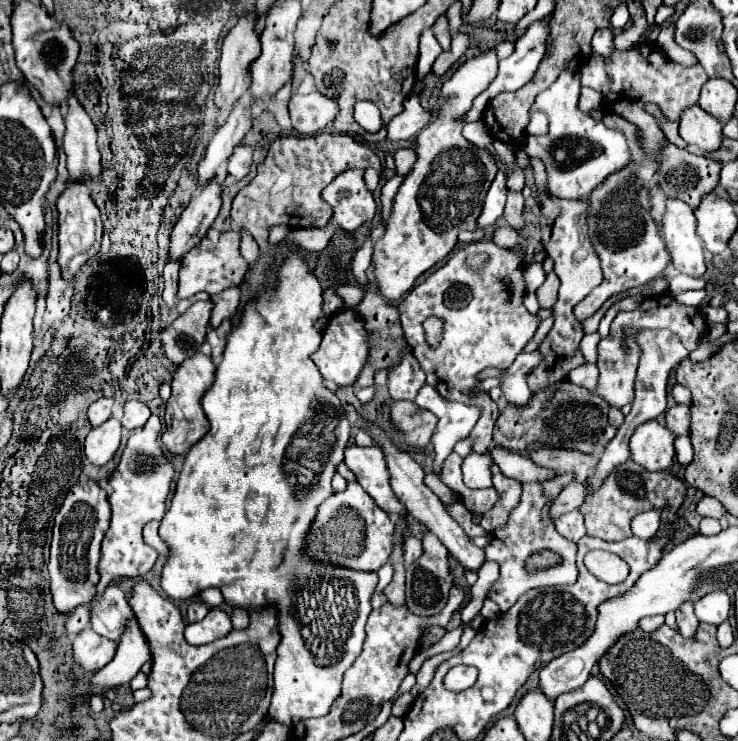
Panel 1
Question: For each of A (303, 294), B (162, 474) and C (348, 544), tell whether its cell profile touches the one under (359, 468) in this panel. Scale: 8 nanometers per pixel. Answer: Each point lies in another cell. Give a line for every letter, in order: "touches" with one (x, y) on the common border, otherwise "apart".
A: touches (343, 452)
B: apart
C: touches (374, 499)

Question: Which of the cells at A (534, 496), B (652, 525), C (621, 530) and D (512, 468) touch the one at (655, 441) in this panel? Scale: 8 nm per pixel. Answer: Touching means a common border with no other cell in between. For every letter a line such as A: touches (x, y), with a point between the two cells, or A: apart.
A: apart
B: apart
C: touches (645, 468)
D: apart

